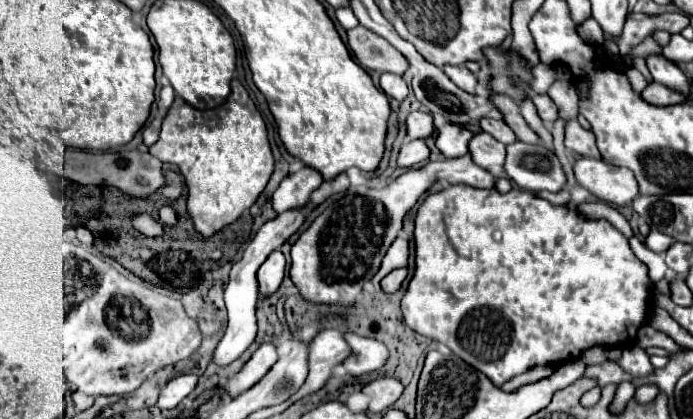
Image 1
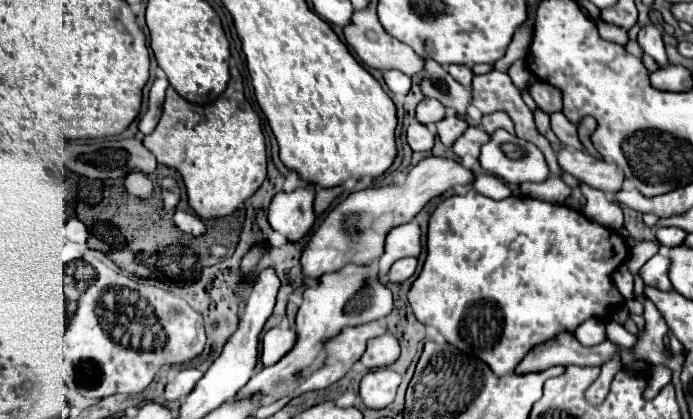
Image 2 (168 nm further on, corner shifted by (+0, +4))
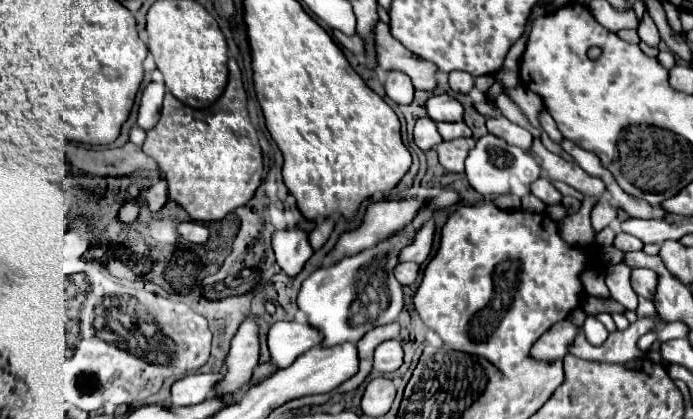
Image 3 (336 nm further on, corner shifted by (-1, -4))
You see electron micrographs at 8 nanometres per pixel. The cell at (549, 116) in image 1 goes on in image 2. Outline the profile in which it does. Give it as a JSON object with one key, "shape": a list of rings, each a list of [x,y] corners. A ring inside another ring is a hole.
{"shape":[[[538,108],[536,114],[534,114],[534,120],[536,120],[536,128],[538,128],[538,132],[542,132],[542,134],[546,136],[546,134],[550,132],[550,116]]]}

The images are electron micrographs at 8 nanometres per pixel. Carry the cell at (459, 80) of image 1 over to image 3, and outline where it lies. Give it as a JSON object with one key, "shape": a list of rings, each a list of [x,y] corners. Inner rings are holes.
{"shape":[[[451,72],[449,74],[449,86],[453,92],[469,94],[469,90],[475,86],[475,78],[467,72]]]}

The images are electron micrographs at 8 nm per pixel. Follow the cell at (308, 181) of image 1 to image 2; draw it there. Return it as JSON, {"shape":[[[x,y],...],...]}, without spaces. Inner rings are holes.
{"shape":[[[300,186],[294,192],[280,192],[274,196],[268,212],[268,222],[274,232],[282,234],[288,242],[298,242],[314,226],[314,188]]]}

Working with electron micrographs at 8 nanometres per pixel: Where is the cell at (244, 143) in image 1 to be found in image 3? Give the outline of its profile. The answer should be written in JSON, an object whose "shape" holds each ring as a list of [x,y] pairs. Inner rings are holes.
{"shape":[[[235,60],[229,62],[229,84],[223,96],[205,110],[195,110],[179,102],[171,92],[165,94],[161,120],[143,144],[169,184],[169,198],[181,204],[191,220],[223,220],[229,212],[245,206],[263,178],[263,152],[247,110],[247,96],[241,82],[241,70]]]}

